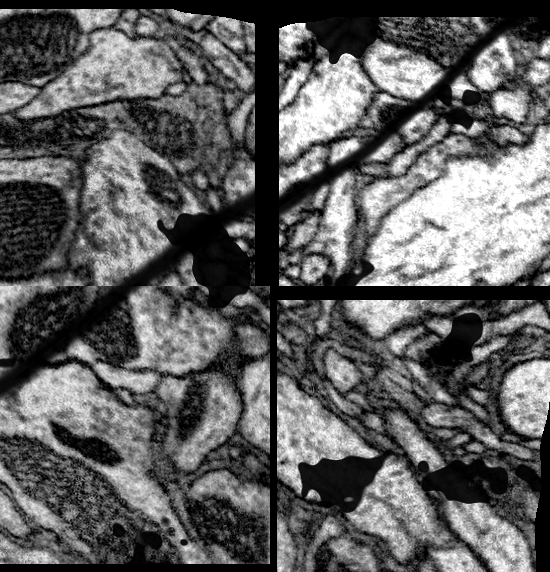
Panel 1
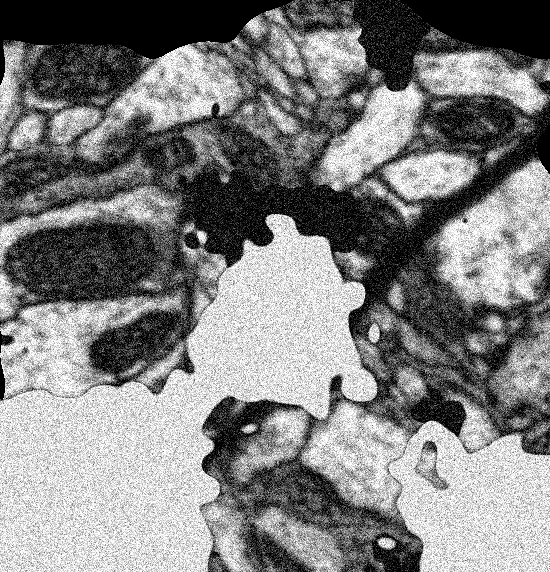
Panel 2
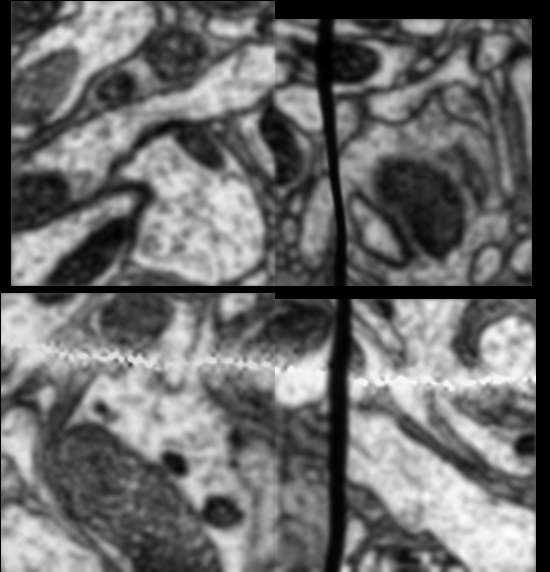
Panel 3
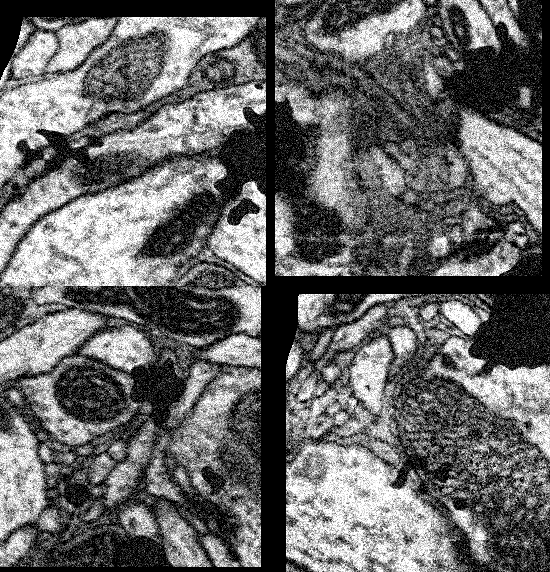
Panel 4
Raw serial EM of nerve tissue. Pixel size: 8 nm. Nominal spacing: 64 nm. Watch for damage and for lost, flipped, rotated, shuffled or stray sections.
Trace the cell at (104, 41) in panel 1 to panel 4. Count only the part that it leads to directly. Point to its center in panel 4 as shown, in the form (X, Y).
(149, 56)

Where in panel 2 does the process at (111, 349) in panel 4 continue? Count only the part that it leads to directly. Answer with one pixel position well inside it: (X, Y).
(417, 177)

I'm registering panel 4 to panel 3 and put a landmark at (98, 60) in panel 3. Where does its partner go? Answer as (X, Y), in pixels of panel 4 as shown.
(197, 43)

